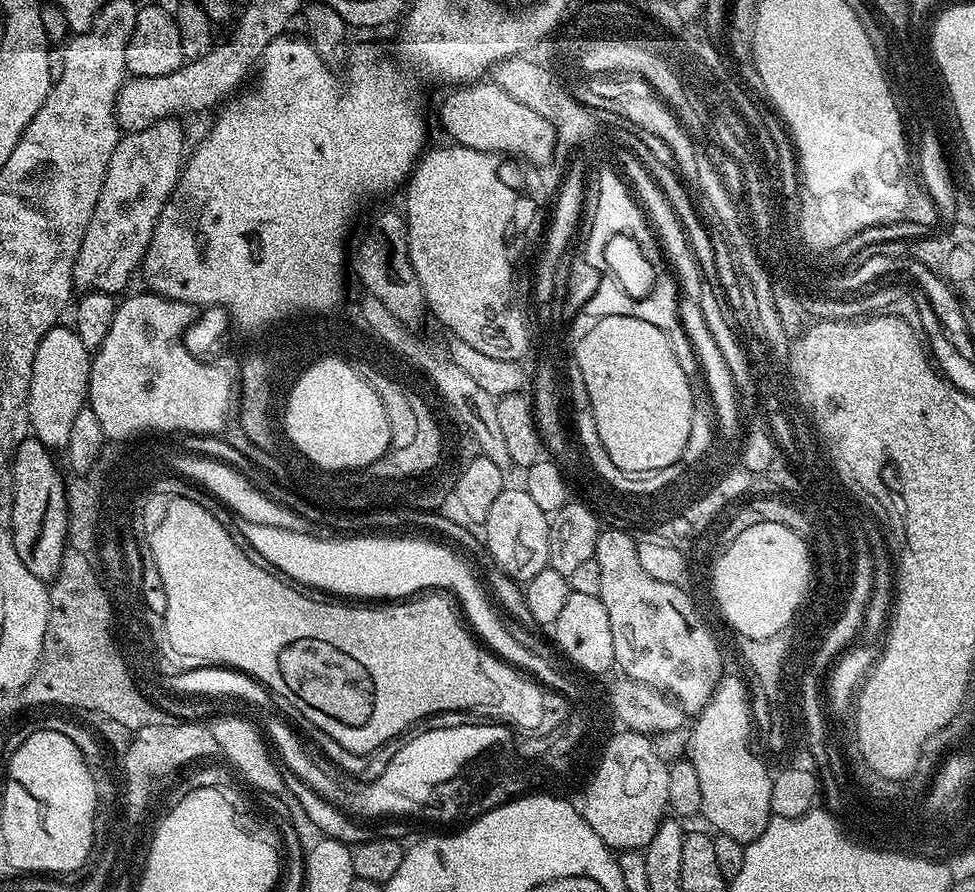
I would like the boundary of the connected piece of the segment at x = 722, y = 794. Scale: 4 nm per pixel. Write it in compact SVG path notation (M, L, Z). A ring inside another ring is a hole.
M725 675L716 686L712 699L695 717L696 725L691 725L688 738L688 756L697 771L698 781L701 787L702 816L705 816L717 829L721 836L734 838L739 844L747 846L766 830L768 821L772 819L772 807L770 806L770 789L768 789L768 777L772 774L769 766L763 764L752 753L748 745L748 720L750 721L750 692L736 676Z

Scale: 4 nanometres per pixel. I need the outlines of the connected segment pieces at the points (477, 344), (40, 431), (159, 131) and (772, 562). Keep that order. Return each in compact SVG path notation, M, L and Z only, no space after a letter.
M429 147L416 161L416 167L406 181L408 257L424 291L427 311L431 315L433 312L437 322L449 328L455 339L474 346L474 350L489 358L523 361L530 339L524 335L520 312L516 312L516 304L512 304L512 292L508 292L508 264L504 264L504 248L500 248L500 236L504 236L508 208L512 208L512 196L508 196L512 184L500 177L497 153L451 147Z
M71 327L51 328L38 342L28 395L28 422L35 439L41 440L49 450L67 449L74 418L88 404L88 383L92 369L90 349L82 346L82 338Z
M176 118L154 122L154 126L146 126L146 130L121 135L118 146L114 146L114 154L110 154L110 166L106 166L106 178L102 182L102 194L98 194L90 226L86 226L82 246L74 262L72 283L81 293L123 293L125 291L123 288L132 280L132 271L135 268L137 271L143 265L144 255L150 246L150 238L154 234L154 226L180 182L182 165L186 160L184 128L180 124L183 123Z
M762 522L739 534L734 542L730 542L724 553L716 560L716 565L710 568L710 585L716 600L720 603L720 612L728 619L730 627L740 636L749 636L755 640L765 640L779 632L781 624L786 623L788 616L796 619L797 612L806 591L804 580L811 574L809 563L812 556L809 553L809 543L794 529L778 522Z

